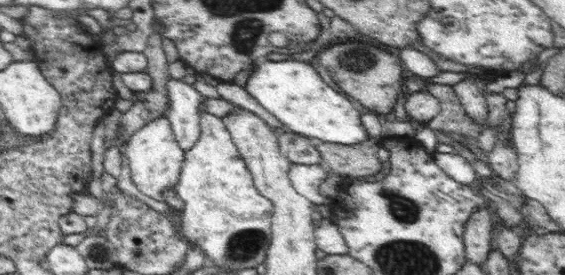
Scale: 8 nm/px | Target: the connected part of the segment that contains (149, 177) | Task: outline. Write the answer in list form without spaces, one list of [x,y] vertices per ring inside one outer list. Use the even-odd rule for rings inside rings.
[[[165,116],[142,126],[128,139],[124,155],[128,158],[131,179],[139,192],[156,201],[164,202],[165,192],[177,188],[185,152],[176,141],[169,119]]]

